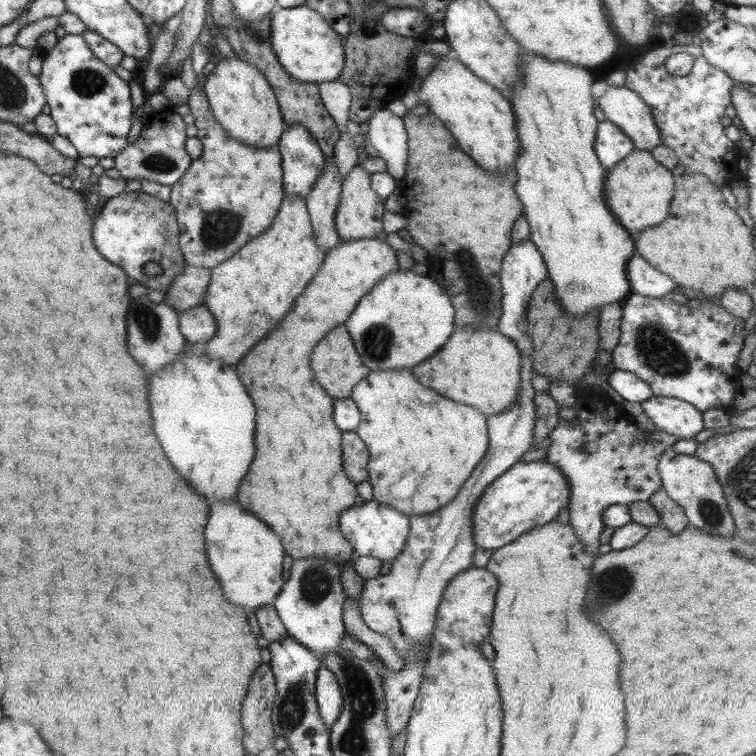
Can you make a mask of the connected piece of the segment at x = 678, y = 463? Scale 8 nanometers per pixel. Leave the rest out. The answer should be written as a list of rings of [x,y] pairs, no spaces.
[[[668,447],[659,457],[657,472],[661,479],[661,487],[677,506],[681,506],[688,526],[693,526],[701,532],[707,532],[711,536],[727,538],[733,534],[733,530],[735,530],[733,520],[729,515],[721,485],[710,464],[693,455],[677,453]]]

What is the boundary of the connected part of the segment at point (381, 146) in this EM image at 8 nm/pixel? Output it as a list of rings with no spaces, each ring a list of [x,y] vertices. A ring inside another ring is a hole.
[[[381,108],[381,110],[375,110],[371,114],[367,126],[367,142],[377,152],[377,156],[383,160],[385,172],[393,177],[396,182],[400,181],[405,174],[405,160],[407,160],[407,135],[402,118],[395,116],[387,108]]]

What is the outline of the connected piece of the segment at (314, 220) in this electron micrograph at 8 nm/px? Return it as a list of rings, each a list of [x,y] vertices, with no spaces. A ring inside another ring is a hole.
[[[333,154],[324,156],[323,163],[323,172],[319,174],[311,190],[305,194],[304,201],[310,216],[314,242],[326,253],[341,242],[333,223],[333,216],[339,202],[342,179],[335,168]]]

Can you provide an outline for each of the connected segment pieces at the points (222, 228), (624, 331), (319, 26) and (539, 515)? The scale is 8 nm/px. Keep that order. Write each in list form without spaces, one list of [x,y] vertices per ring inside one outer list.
[[[198,80],[189,90],[189,100],[185,103],[188,104],[190,113],[194,117],[191,133],[201,142],[202,152],[197,162],[189,164],[180,179],[170,186],[168,203],[175,213],[179,230],[178,245],[185,262],[191,267],[212,269],[226,262],[237,253],[237,250],[245,247],[245,244],[269,229],[269,224],[273,222],[284,194],[283,184],[281,184],[280,152],[277,145],[267,146],[267,148],[249,148],[233,140],[213,118],[208,100]]]
[[[630,292],[630,294],[621,302],[621,318],[619,326],[619,340],[617,340],[617,346],[613,346],[611,351],[611,363],[617,370],[625,370],[631,374],[635,374],[637,378],[640,378],[651,389],[653,396],[678,398],[683,402],[687,402],[693,405],[699,412],[704,410],[711,410],[711,408],[720,408],[722,410],[730,411],[731,402],[733,398],[741,392],[743,388],[740,385],[740,377],[743,375],[736,366],[737,357],[743,348],[744,336],[743,327],[744,321],[739,318],[733,318],[731,314],[727,313],[715,300],[709,300],[704,298],[696,298],[689,300],[686,304],[677,304],[673,300],[663,300],[660,298],[648,298],[640,296]]]
[[[303,4],[293,8],[276,7],[270,19],[271,50],[281,68],[297,82],[331,82],[343,68],[343,38],[333,31],[321,14]]]
[[[544,459],[516,462],[485,488],[475,503],[471,512],[475,548],[494,551],[513,542],[533,526],[543,526],[545,522],[556,518],[559,510],[569,503],[569,498],[569,483],[557,465],[547,463]]]

